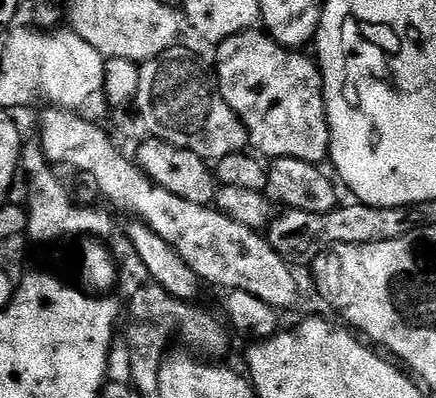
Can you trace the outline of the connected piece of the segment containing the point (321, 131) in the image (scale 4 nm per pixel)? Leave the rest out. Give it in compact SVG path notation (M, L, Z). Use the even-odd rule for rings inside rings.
M258 28L245 30L236 36L232 36L228 40L217 43L216 50L218 50L218 78L216 74L216 89L228 104L228 108L232 108L232 112L236 112L238 119L246 126L249 145L251 147L255 146L253 149L266 160L291 158L292 160L304 160L305 162L315 164L325 163L330 152L330 125L326 119L326 97L322 91L322 71L319 70L317 61L315 61L313 57L305 58L305 56L302 55L305 53L299 52L297 49L287 49L287 47L281 46L275 38L270 37L269 34Z

